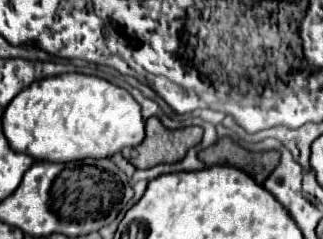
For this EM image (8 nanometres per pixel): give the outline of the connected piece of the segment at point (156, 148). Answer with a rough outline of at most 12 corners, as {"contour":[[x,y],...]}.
{"contour":[[145,122],[145,140],[125,148],[135,168],[173,164],[201,142],[199,126]]}

